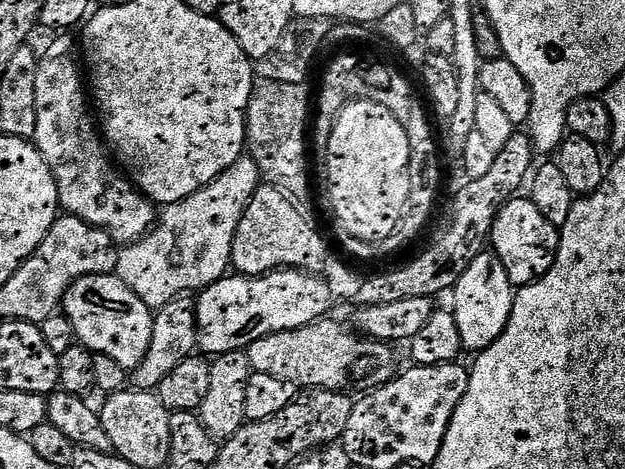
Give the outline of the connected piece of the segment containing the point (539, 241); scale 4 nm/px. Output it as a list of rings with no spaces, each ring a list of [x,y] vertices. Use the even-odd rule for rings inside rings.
[[[527,198],[507,200],[508,199],[505,199],[503,203],[495,209],[494,215],[491,217],[490,236],[492,232],[492,245],[490,245],[490,248],[496,259],[500,261],[500,265],[507,270],[508,279],[512,281],[513,285],[523,286],[537,279],[538,273],[545,267],[546,261],[550,256],[550,240],[548,244],[548,235],[550,235],[551,232],[553,235],[554,228],[538,208],[532,204],[531,200]]]

